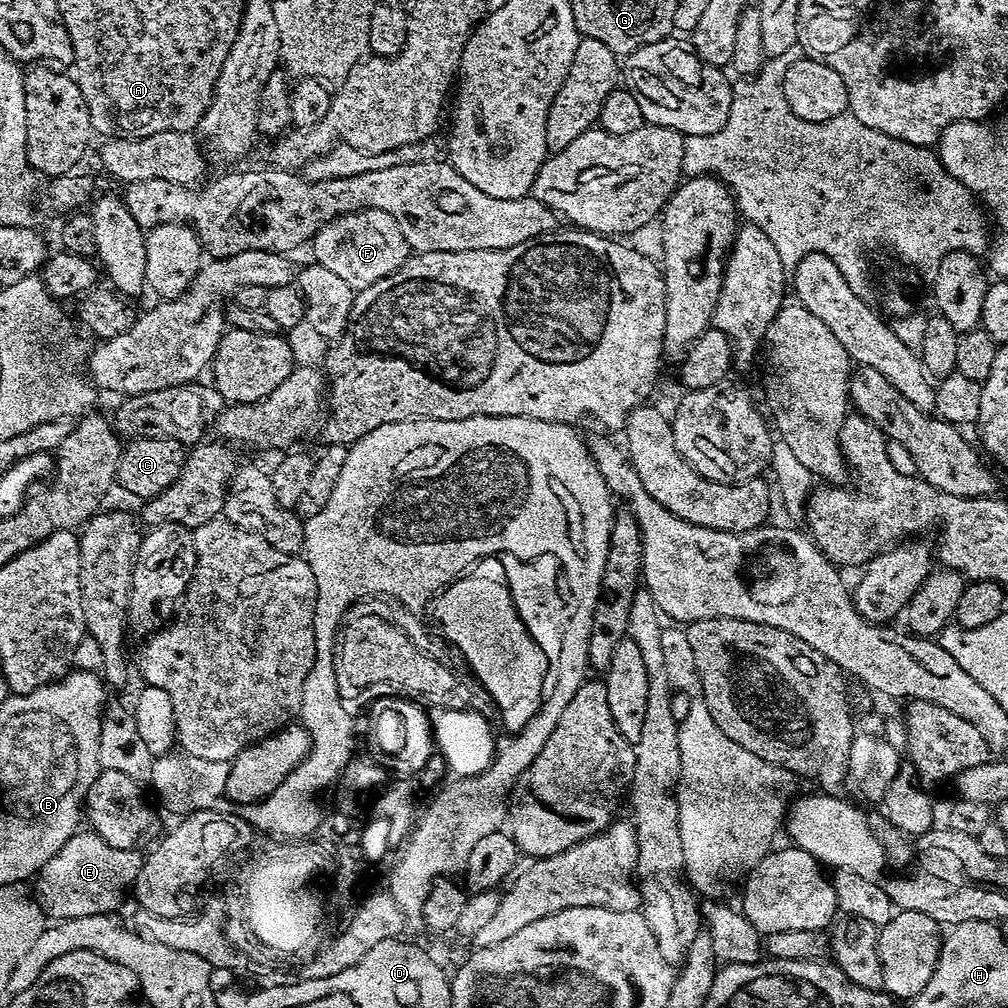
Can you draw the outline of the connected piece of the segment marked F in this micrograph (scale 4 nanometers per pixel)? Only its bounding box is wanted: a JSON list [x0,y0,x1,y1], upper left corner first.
[311,208,410,290]

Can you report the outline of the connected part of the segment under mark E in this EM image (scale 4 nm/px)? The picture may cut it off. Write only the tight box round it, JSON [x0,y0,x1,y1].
[34,830,141,920]

